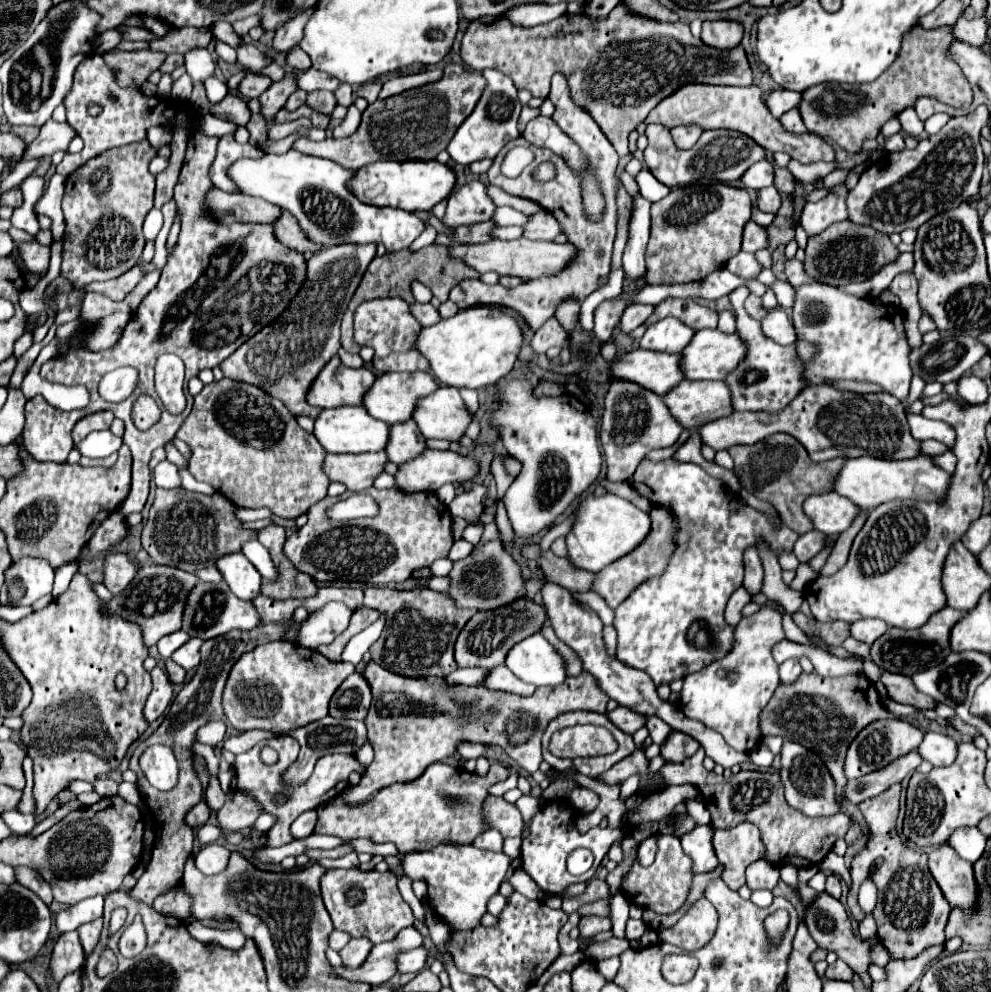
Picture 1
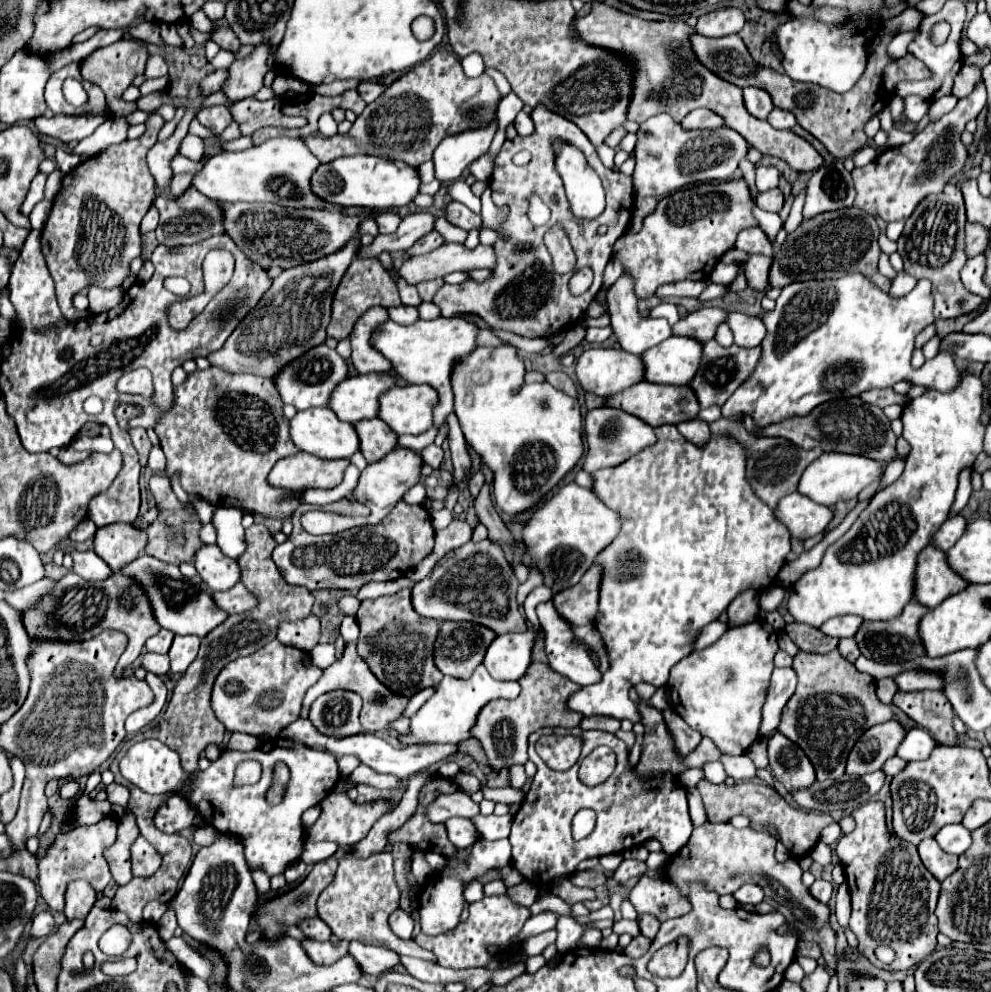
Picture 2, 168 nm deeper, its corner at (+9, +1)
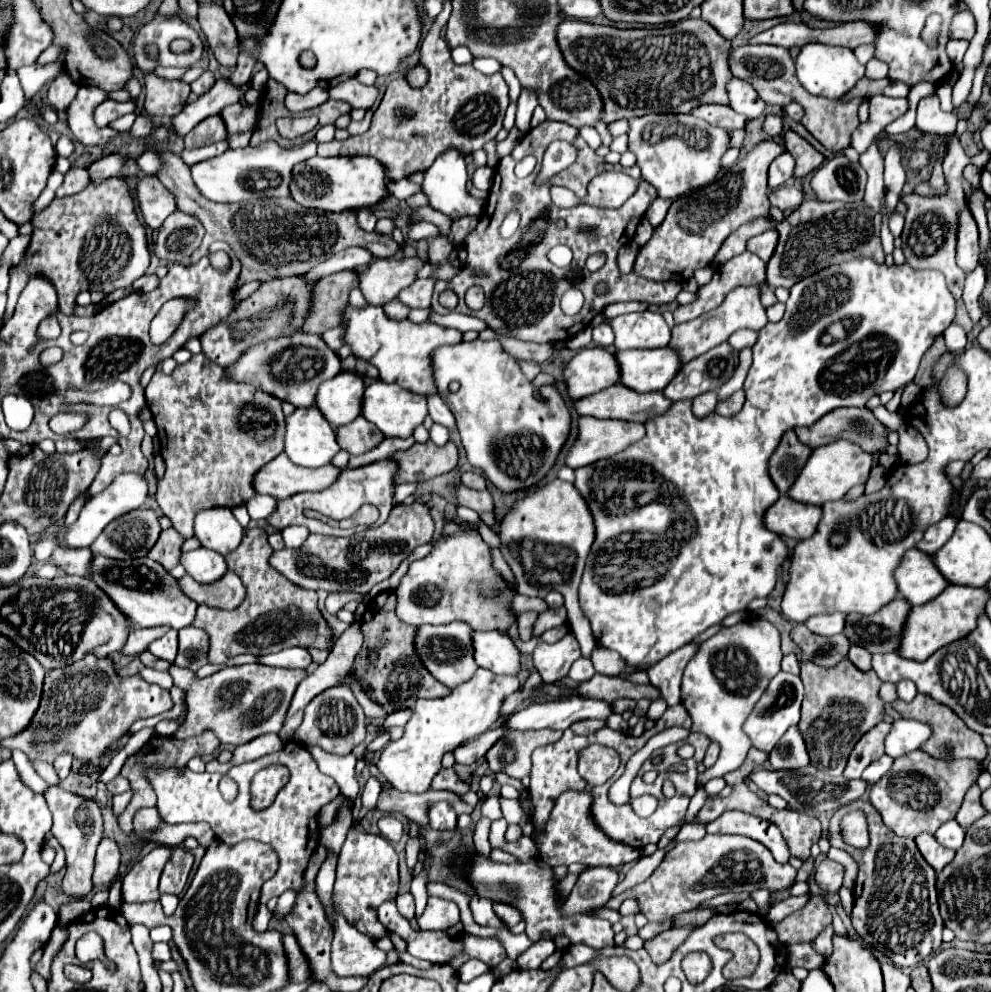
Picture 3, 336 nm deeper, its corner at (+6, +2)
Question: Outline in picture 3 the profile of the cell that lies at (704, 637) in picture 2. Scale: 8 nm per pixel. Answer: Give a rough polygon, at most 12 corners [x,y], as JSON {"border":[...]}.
{"border":[[690,642],[648,670],[660,696],[680,702],[680,678],[700,644]]}

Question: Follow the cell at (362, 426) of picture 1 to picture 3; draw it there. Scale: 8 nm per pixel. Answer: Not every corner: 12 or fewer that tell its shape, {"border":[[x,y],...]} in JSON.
{"border":[[316,406],[286,418],[288,458],[326,466],[340,452],[332,424]]}

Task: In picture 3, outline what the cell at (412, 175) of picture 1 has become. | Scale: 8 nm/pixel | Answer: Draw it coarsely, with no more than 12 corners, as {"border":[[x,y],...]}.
{"border":[[314,156],[292,170],[304,208],[386,202],[392,178],[372,156]]}

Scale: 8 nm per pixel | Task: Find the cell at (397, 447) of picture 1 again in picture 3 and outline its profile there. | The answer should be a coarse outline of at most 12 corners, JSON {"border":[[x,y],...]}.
{"border":[[364,416],[336,428],[342,450],[358,456],[386,436]]}

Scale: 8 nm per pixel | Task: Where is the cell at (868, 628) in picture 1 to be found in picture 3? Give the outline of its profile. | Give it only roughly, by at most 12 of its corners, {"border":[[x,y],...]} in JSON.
{"border":[[846,614],[808,618],[808,628],[820,636],[844,632]]}

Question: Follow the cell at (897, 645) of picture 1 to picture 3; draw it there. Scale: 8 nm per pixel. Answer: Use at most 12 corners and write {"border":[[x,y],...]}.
{"border":[[894,598],[880,614],[846,618],[844,634],[870,654],[898,652],[910,612]]}

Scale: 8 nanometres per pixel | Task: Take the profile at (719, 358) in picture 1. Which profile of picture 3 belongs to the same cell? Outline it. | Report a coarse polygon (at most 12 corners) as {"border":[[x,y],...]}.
{"border":[[670,346],[616,352],[620,382],[664,390],[682,370]]}

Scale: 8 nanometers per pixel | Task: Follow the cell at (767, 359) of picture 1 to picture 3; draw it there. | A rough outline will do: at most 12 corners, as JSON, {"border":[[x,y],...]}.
{"border":[[728,342],[690,360],[664,388],[672,402],[718,392],[738,368]]}

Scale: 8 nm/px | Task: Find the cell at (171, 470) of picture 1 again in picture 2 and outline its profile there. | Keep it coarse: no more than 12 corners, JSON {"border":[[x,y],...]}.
{"border":[[159,445],[151,447],[151,471],[165,471],[165,455]]}

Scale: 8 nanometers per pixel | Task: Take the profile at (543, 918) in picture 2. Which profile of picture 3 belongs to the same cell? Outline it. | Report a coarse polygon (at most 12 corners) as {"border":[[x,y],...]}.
{"border":[[464,934],[464,954],[450,966],[458,970],[470,958],[496,968],[506,958],[498,938]]}

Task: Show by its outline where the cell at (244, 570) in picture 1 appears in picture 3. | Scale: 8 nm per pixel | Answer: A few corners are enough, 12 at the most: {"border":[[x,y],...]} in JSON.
{"border":[[208,548],[184,552],[180,562],[196,582],[228,572],[224,556]]}

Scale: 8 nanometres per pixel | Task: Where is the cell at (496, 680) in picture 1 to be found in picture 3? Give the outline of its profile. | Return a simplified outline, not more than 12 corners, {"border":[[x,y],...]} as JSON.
{"border":[[478,668],[420,698],[376,762],[400,792],[426,792],[444,752],[490,730],[516,676]]}

